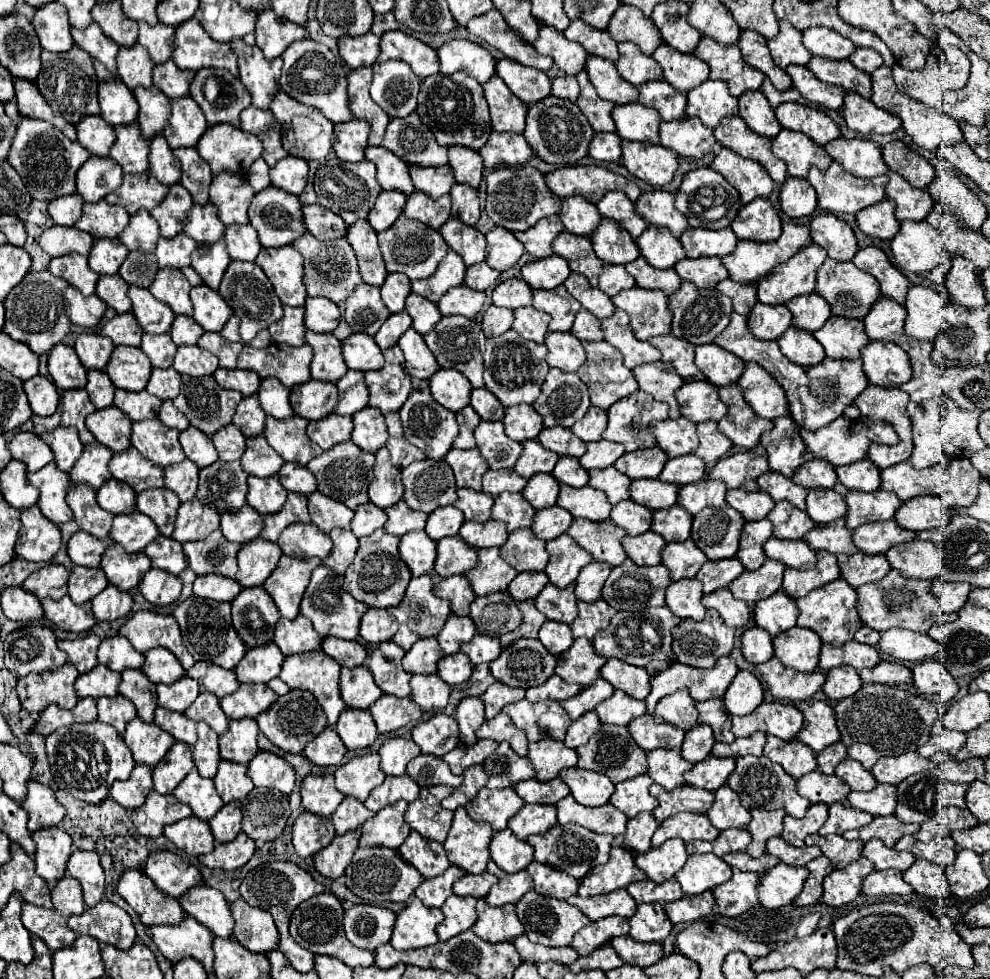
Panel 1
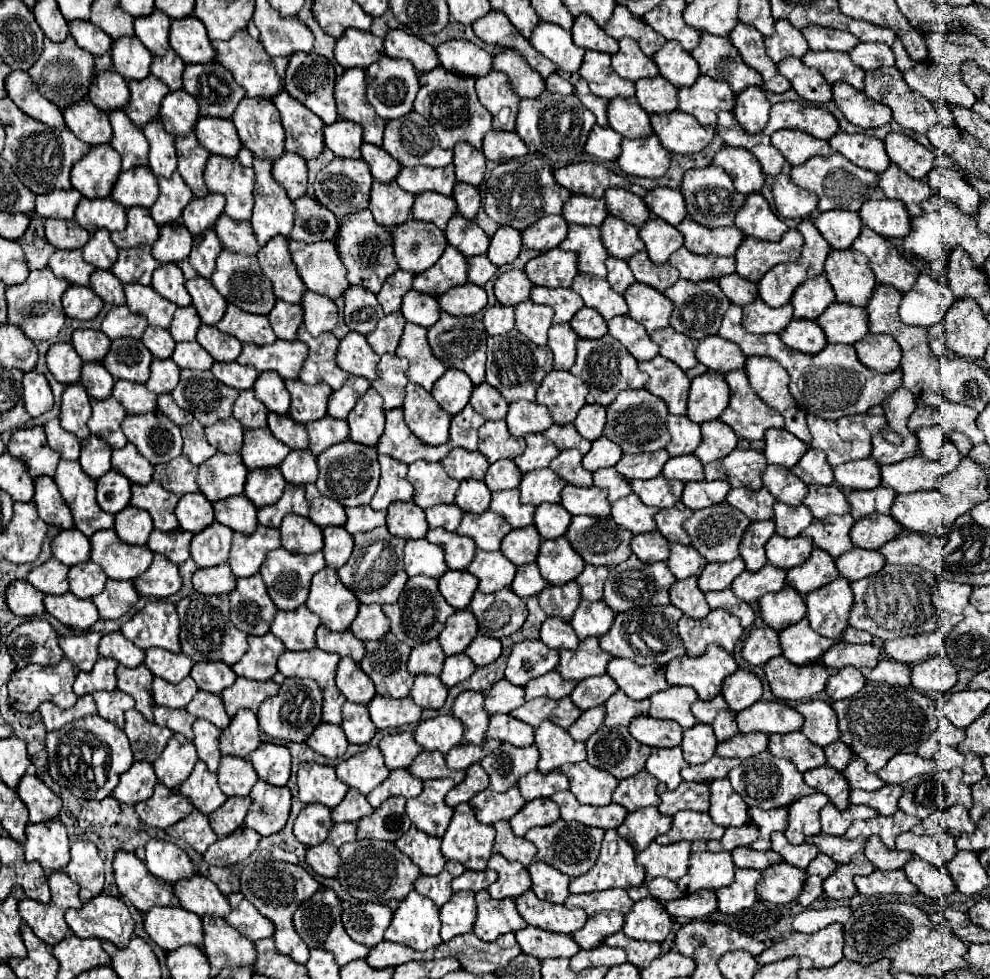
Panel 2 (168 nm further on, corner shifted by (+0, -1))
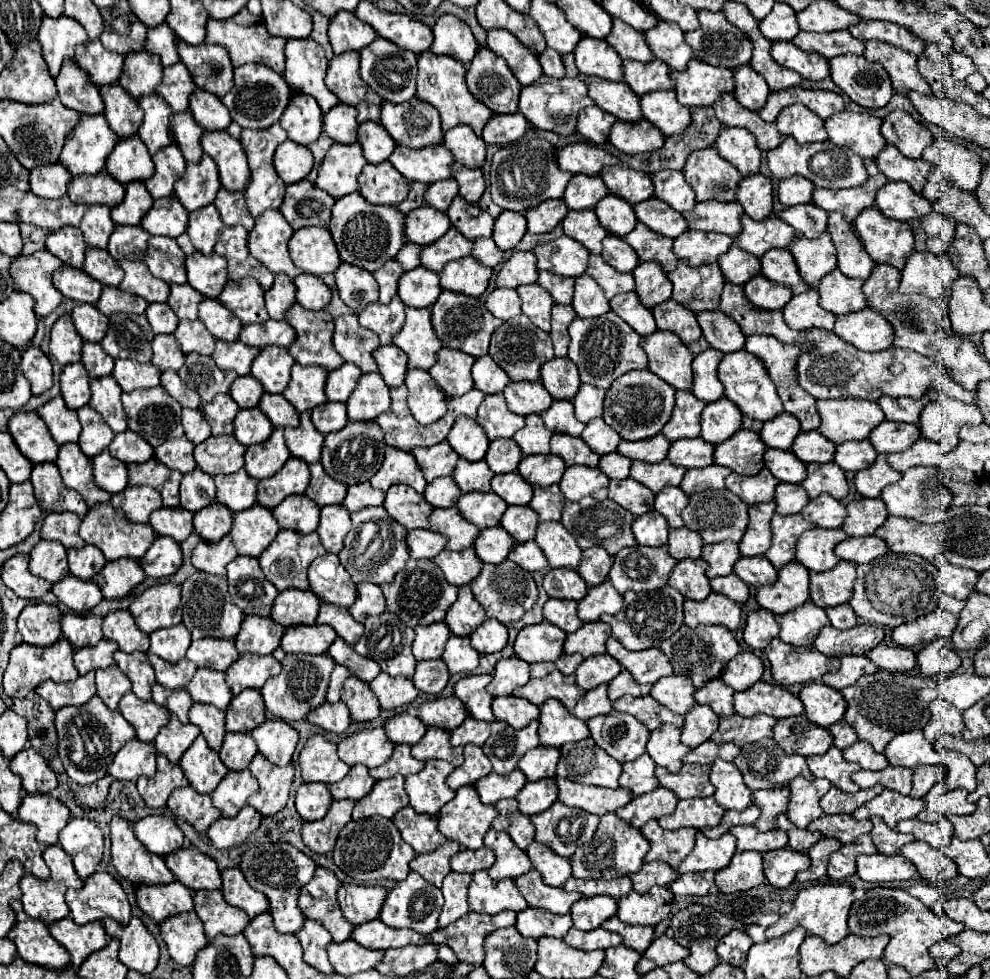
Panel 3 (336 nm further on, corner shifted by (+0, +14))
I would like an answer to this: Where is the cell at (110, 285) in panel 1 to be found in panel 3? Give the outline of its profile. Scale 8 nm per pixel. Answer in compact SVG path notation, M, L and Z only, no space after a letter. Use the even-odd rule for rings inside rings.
M88 248L84 272L106 286L118 286L122 282L122 268L106 250L100 248Z

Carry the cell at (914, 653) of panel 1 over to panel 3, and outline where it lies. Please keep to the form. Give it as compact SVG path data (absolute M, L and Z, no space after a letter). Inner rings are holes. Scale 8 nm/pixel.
M936 608L928 616L920 616L920 620L898 626L892 632L892 640L898 646L910 648L924 642L932 642L936 638L950 638L952 630L956 628L956 622L958 622L956 614L950 614L944 608Z

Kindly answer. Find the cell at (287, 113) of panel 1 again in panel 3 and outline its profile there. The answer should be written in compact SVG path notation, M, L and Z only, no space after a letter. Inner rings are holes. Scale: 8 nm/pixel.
M290 88L290 102L280 118L280 124L290 140L308 146L318 140L322 132L322 110L312 96Z

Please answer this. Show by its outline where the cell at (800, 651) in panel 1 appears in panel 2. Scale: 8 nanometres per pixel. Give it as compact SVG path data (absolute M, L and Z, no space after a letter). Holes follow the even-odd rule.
M804 617L800 623L790 625L788 629L780 631L780 645L782 645L782 655L792 661L794 665L808 665L816 663L838 639L828 639L816 633L808 619Z

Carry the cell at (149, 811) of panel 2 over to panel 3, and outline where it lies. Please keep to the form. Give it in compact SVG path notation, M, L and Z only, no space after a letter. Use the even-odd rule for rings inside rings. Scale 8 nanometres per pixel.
M158 756L158 770L152 778L142 776L138 780L138 792L148 808L164 808L172 790L190 786L178 764L168 762L166 756Z

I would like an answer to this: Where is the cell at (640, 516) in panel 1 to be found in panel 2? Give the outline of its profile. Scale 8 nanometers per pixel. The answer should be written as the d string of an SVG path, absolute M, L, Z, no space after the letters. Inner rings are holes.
M634 493L612 503L612 519L620 527L626 527L628 531L632 531L634 535L656 529L656 523L654 523L656 511L658 507L644 505Z

